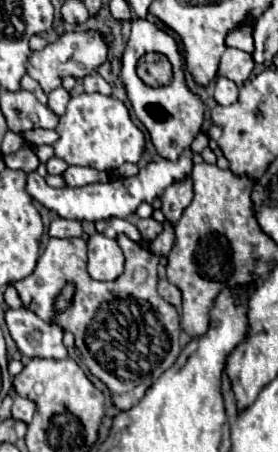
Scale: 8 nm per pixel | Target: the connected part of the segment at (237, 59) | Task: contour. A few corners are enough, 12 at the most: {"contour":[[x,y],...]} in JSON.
{"contour":[[226,49],[218,75],[242,85],[254,69],[250,53]]}

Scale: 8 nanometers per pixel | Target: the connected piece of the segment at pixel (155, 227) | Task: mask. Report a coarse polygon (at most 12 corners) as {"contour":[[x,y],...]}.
{"contour":[[136,217],[142,239],[154,241],[162,233],[162,223]]}

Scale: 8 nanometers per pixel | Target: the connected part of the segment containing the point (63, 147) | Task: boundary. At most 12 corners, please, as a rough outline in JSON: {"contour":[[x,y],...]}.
{"contour":[[72,97],[52,145],[68,165],[138,163],[144,133],[124,103]]}

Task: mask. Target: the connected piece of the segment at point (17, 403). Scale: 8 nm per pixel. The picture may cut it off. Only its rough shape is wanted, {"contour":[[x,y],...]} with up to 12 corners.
{"contour":[[16,395],[12,417],[30,423],[34,403]]}

